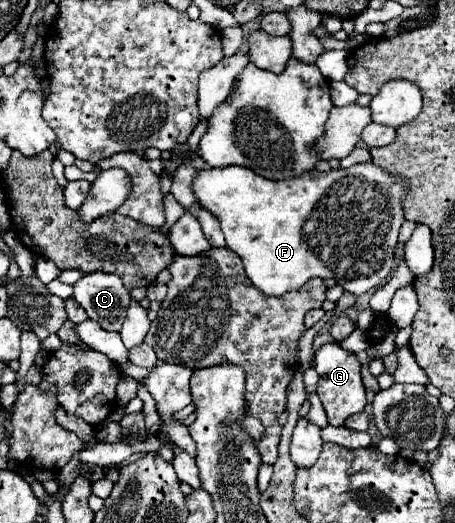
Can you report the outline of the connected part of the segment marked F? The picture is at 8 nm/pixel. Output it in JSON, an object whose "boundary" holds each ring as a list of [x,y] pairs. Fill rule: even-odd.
{"boundary":[[[357,164],[347,170],[311,172],[289,180],[267,180],[243,166],[201,168],[193,178],[193,194],[201,208],[209,210],[221,224],[227,248],[233,250],[245,266],[249,280],[267,296],[281,296],[301,288],[311,278],[335,278],[337,284],[361,296],[381,286],[395,268],[395,246],[403,218],[401,198],[407,184],[403,178],[389,176],[371,164]],[[325,196],[325,210],[317,210]]]}

